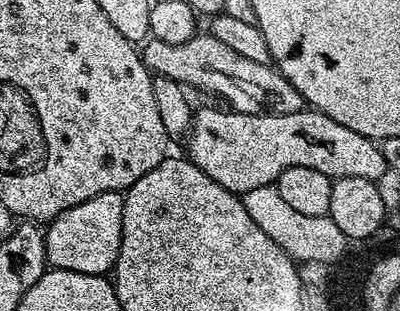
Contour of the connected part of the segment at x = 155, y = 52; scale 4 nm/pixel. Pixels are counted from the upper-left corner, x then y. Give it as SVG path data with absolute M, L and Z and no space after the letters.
M198 32L183 44L163 44L163 40L150 37L144 43L143 57L146 68L154 75L162 74L197 92L205 86L205 66L213 66L213 70L221 70L221 74L229 74L229 78L237 74L241 82L253 82L253 86L261 86L261 90L269 90L269 94L273 94L273 98L281 102L281 114L299 112L306 105L305 97L282 76L280 70L270 64L247 60L247 56L239 56L239 52L227 48L227 44L215 40L215 36L208 32Z

